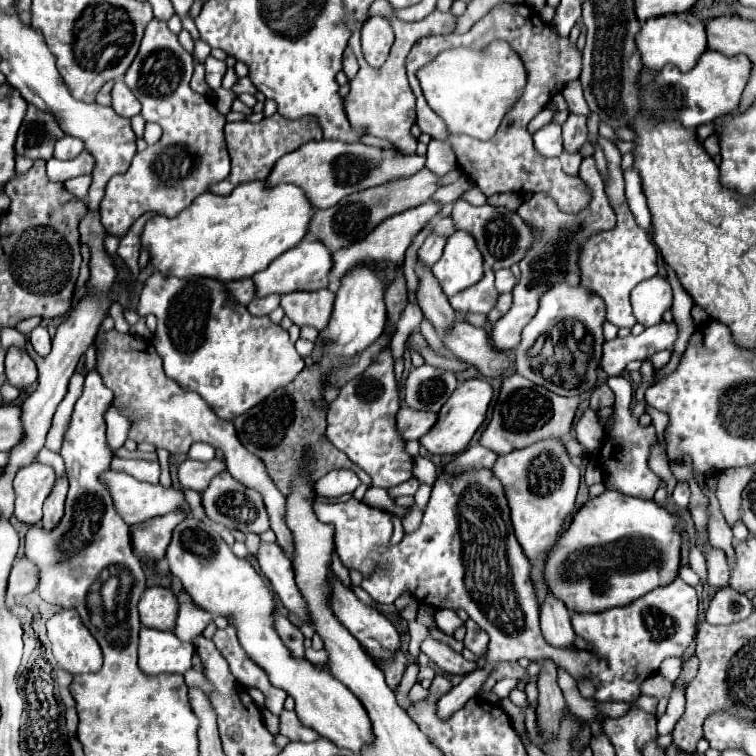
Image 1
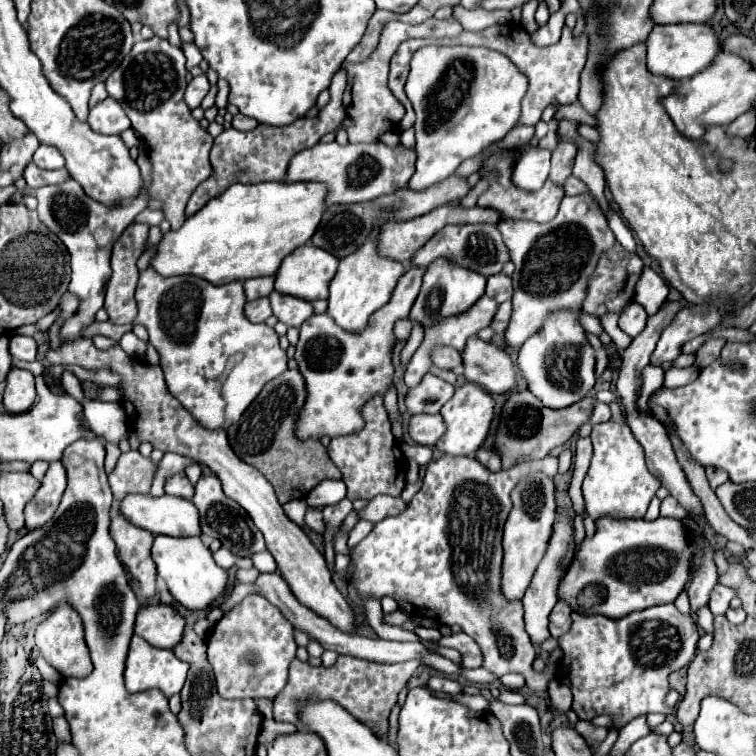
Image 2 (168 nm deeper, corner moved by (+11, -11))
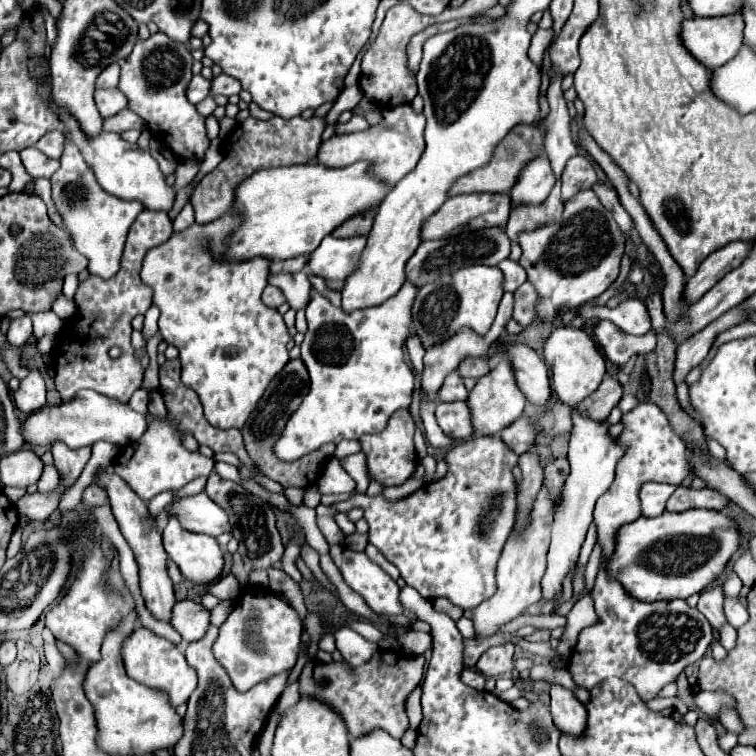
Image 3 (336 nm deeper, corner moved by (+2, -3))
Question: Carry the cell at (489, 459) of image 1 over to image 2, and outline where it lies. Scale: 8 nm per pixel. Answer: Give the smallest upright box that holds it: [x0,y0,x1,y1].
[476,449,502,471]

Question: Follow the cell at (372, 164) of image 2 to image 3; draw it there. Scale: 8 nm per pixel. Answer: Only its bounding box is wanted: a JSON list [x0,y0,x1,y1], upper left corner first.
[317,105,425,189]

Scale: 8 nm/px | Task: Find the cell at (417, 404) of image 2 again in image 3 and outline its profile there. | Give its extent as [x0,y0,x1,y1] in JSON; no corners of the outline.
[437,371,467,401]

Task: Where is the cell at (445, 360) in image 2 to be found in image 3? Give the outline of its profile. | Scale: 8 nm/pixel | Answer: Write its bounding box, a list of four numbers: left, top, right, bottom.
[459,357,489,379]

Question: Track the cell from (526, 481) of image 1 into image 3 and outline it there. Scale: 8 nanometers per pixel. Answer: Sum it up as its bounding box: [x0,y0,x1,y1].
[465,487,555,637]

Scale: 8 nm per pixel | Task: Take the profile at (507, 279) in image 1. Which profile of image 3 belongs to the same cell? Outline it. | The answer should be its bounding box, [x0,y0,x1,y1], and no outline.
[499,259,527,291]

